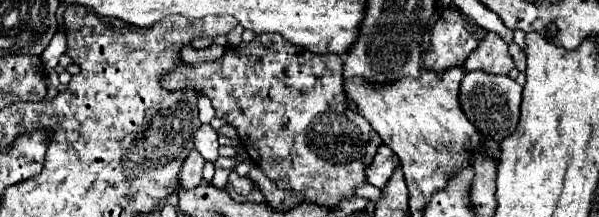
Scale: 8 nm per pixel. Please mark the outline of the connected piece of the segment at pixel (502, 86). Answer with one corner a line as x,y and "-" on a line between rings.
469,72
461,82
459,100
461,100
463,112
475,124
475,128
481,130
485,136
491,136
497,142
501,142
501,138
509,136
519,122
521,92
523,92
523,88
509,76
491,76
491,74
483,74
483,72

